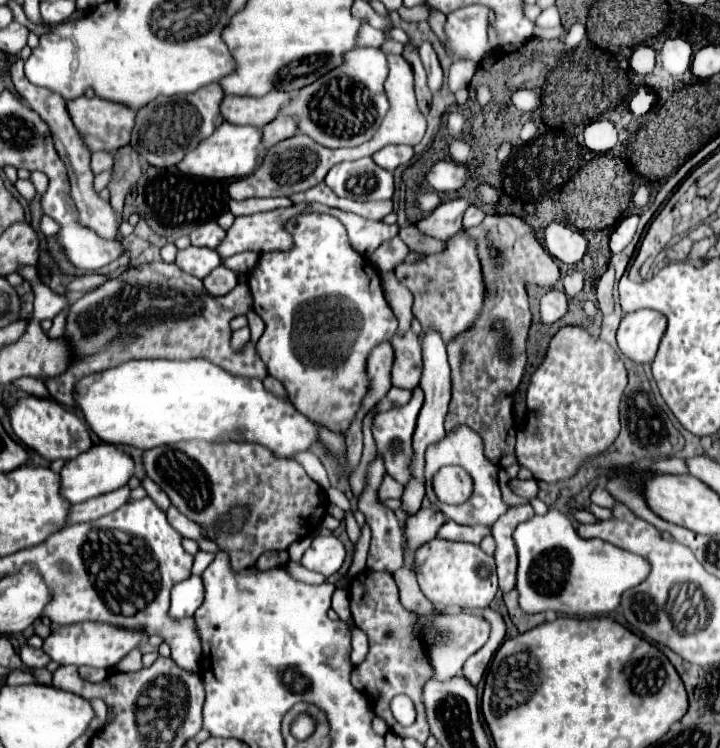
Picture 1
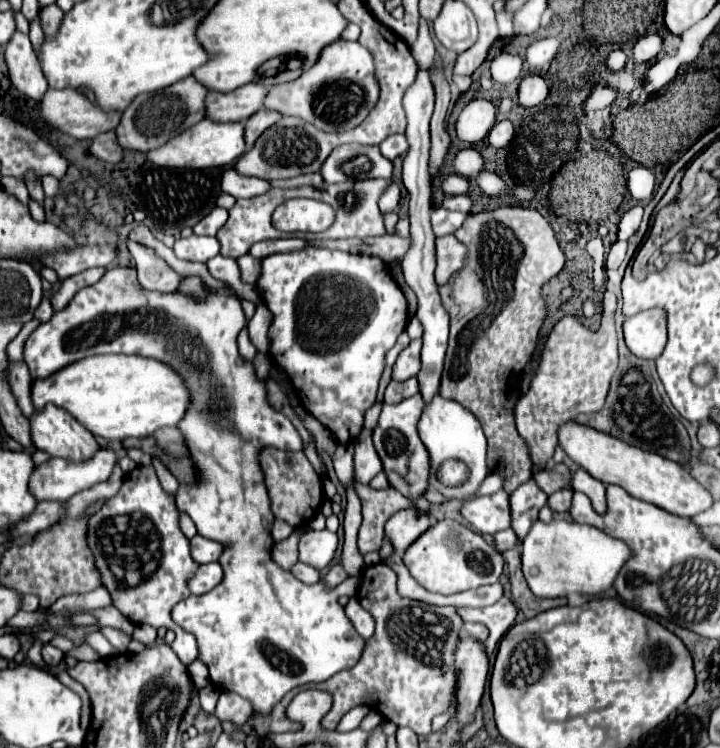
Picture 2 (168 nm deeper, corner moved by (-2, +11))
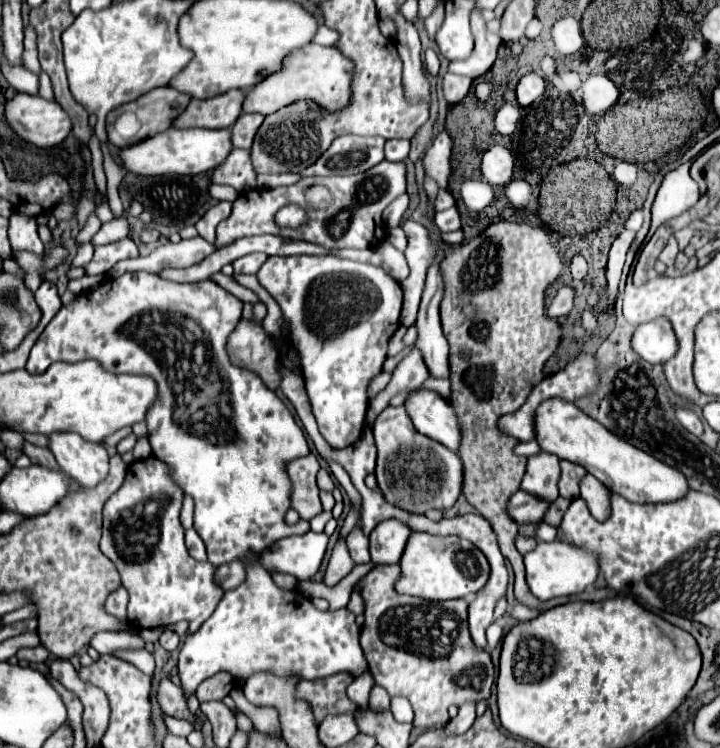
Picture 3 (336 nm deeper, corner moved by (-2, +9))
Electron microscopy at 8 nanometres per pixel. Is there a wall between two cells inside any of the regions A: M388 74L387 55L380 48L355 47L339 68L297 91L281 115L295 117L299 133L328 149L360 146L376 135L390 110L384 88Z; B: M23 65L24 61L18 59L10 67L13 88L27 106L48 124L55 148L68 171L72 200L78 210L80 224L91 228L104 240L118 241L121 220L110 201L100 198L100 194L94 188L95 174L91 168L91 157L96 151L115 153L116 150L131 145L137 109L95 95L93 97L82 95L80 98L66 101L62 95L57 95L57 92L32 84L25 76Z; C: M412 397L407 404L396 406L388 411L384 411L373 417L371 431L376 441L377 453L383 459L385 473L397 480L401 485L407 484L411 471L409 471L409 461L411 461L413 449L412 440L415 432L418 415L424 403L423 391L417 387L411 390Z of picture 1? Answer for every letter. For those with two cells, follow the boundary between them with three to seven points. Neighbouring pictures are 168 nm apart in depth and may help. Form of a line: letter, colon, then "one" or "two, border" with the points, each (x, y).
A: one
B: two, border (67, 101), (67, 112), (83, 142), (92, 152)
C: one

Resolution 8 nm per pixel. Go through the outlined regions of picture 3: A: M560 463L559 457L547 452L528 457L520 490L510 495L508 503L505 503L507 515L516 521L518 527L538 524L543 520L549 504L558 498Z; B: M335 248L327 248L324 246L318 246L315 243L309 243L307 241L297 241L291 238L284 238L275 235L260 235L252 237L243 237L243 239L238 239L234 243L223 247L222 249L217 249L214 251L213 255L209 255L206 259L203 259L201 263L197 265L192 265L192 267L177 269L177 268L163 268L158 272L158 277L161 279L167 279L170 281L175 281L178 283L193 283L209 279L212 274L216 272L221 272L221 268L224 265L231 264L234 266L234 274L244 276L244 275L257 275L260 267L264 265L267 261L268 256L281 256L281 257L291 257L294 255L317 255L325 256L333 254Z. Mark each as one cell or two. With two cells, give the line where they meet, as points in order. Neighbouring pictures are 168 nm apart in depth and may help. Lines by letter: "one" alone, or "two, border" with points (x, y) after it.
A: two, border (520, 490), (531, 493), (548, 504)
B: two, border (269, 255), (262, 252), (252, 252), (238, 257), (232, 263)

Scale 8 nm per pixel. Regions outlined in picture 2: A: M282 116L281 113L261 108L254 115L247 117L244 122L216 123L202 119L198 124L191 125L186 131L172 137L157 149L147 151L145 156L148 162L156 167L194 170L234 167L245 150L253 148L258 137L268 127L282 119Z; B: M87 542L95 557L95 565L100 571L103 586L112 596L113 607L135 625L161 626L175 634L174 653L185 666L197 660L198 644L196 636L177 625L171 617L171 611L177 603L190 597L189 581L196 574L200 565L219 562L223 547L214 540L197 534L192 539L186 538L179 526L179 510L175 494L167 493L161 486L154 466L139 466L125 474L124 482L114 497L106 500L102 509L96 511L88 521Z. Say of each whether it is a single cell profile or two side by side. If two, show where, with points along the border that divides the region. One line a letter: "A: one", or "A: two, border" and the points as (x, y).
A: two, border (243, 122), (243, 136), (245, 149)
B: two, border (189, 540), (190, 555), (200, 564)

